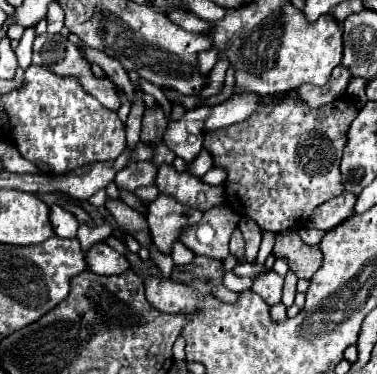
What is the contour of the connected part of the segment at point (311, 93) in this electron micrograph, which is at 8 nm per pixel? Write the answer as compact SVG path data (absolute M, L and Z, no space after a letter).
M338 65L330 77L330 81L324 87L314 87L314 85L300 85L296 89L296 95L300 101L304 101L306 105L310 105L312 109L324 107L332 101L336 101L348 85L350 77L346 77L346 69L342 69L342 65Z

